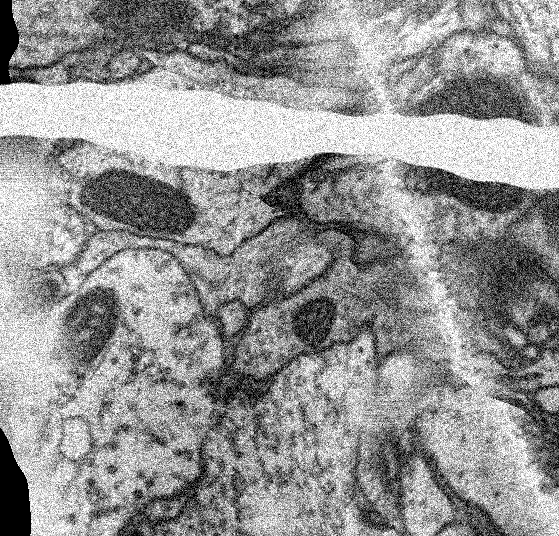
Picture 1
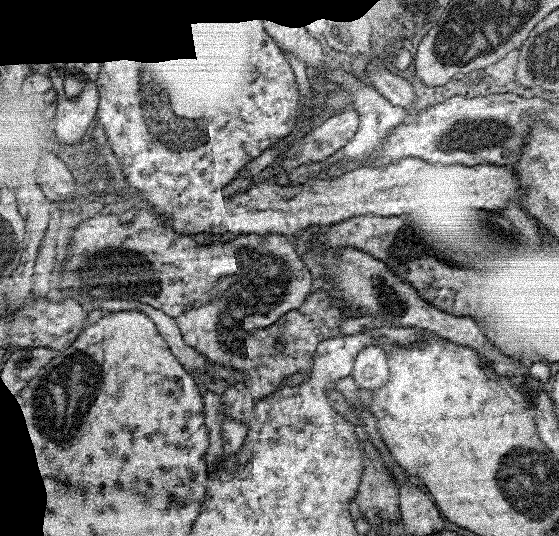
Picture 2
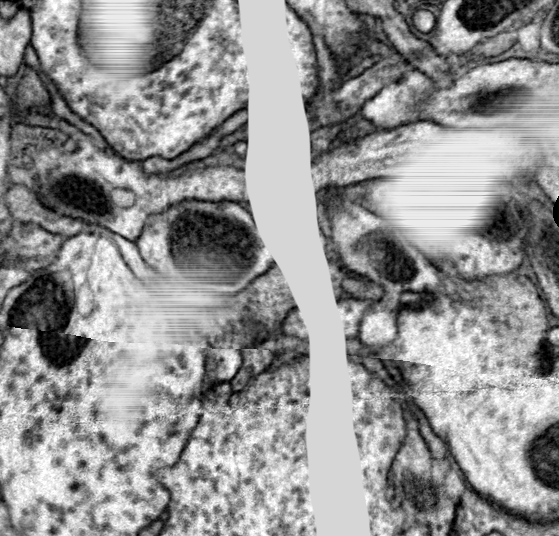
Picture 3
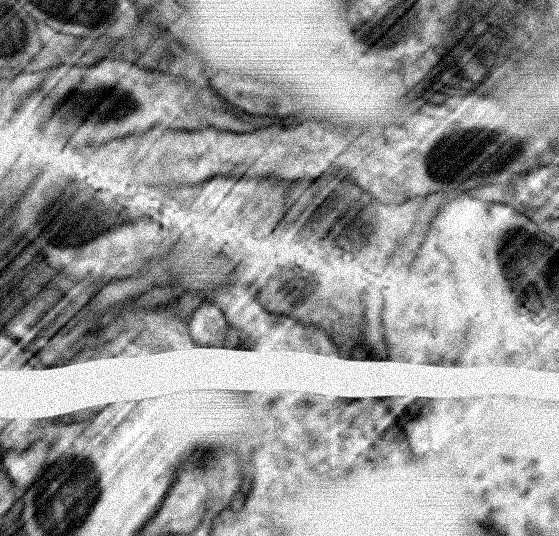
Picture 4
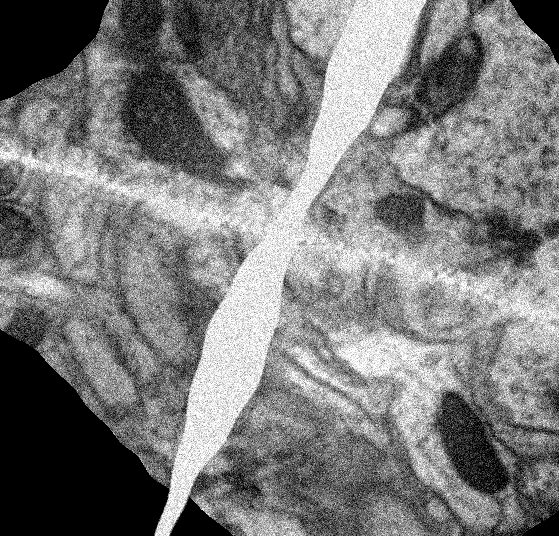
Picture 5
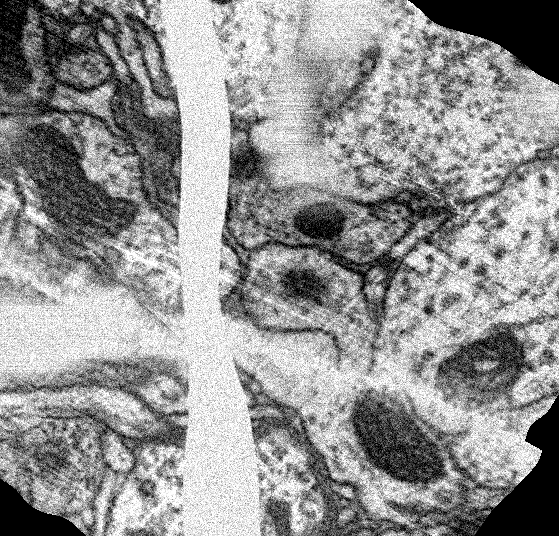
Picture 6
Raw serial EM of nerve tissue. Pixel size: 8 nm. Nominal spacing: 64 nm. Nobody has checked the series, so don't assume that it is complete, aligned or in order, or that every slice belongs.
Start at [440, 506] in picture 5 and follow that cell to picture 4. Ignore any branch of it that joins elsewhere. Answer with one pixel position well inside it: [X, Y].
[504, 75]

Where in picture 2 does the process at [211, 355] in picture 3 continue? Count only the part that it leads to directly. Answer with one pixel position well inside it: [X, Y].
[233, 432]

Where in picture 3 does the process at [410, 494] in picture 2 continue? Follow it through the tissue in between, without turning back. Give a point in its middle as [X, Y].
[453, 485]

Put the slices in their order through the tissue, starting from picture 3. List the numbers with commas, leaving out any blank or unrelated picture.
3, 2, 4, 6, 1, 5

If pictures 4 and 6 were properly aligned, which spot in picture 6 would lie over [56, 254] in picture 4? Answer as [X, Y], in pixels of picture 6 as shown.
[55, 120]

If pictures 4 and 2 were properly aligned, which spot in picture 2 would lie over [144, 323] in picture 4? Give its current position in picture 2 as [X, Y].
[434, 362]

